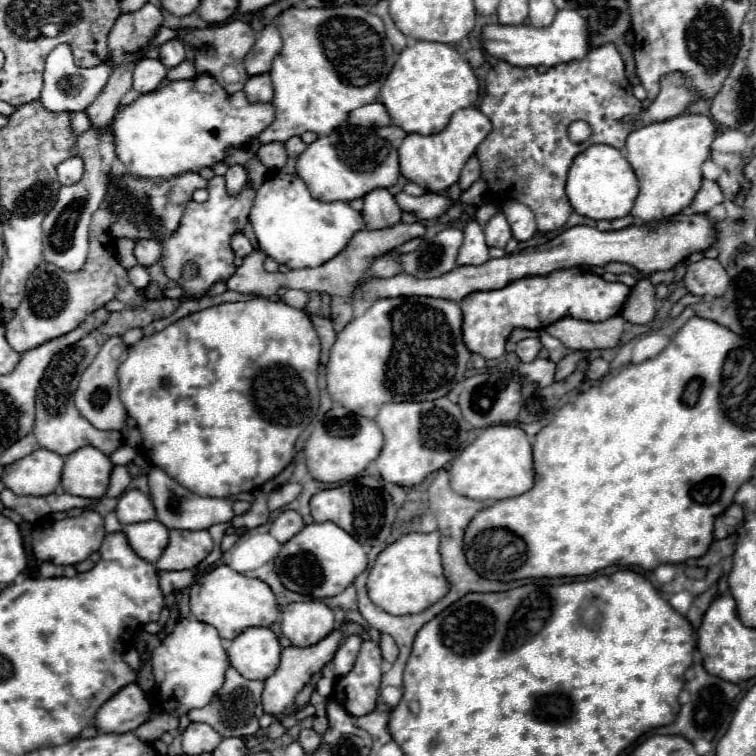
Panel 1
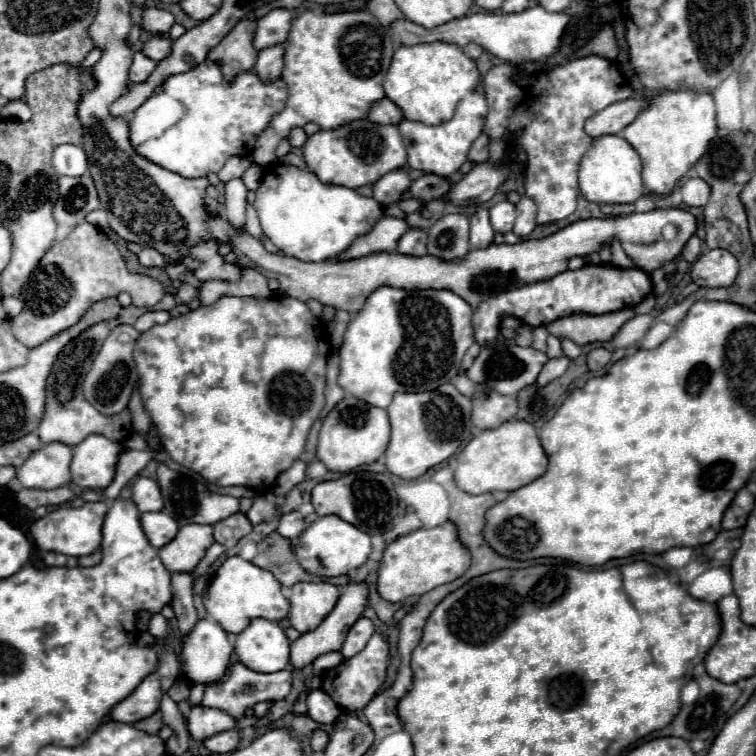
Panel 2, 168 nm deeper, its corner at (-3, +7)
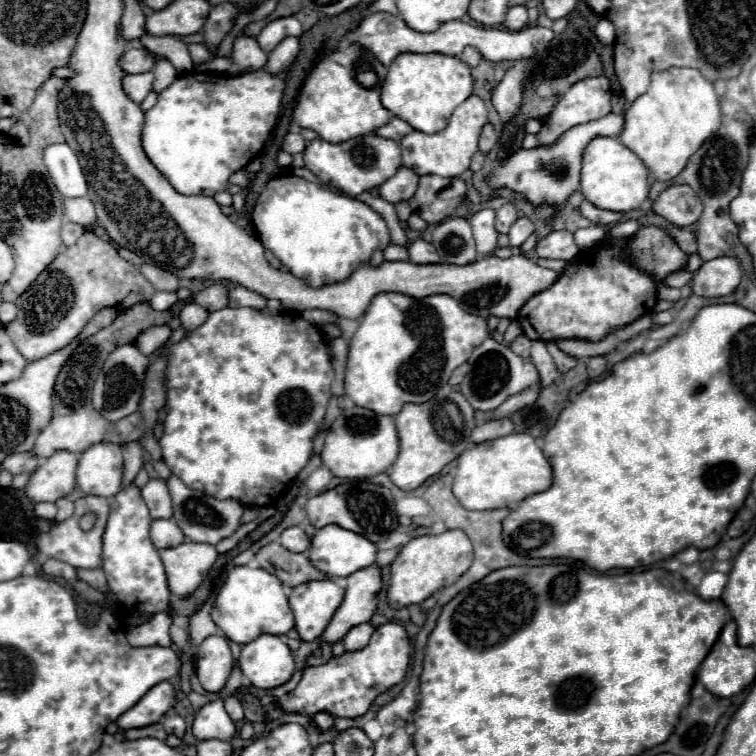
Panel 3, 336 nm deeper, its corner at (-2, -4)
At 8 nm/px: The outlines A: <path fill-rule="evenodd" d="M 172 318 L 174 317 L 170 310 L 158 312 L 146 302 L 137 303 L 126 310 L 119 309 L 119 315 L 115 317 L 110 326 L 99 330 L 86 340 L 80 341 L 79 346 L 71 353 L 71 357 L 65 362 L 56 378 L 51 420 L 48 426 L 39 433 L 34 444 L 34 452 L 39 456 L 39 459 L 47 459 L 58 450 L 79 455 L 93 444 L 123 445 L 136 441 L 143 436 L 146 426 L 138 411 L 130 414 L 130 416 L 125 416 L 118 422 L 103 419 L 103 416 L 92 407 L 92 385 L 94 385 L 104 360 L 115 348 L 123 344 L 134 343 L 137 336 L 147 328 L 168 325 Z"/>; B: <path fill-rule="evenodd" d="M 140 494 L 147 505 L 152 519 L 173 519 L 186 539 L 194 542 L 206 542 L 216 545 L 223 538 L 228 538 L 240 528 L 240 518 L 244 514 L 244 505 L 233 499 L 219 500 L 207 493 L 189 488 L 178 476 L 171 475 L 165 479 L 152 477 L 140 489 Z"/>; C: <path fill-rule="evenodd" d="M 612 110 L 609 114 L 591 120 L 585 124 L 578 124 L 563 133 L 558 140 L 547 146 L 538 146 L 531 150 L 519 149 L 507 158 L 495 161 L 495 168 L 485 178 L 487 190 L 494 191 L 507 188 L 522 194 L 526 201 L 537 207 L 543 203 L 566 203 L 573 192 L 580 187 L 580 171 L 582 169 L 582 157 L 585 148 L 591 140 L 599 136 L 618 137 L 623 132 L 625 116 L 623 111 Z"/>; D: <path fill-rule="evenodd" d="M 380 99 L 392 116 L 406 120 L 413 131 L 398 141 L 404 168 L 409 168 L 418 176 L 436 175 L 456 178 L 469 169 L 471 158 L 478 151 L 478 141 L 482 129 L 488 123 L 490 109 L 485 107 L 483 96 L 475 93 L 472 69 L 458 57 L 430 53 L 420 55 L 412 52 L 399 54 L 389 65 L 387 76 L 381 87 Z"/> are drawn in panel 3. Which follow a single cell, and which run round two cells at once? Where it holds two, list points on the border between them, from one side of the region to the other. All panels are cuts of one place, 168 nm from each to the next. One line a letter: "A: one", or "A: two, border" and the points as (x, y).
A: one
B: two, border (165, 481), (165, 488), (171, 501), (172, 518)
C: one
D: two, border (474, 92), (451, 113), (446, 126), (441, 131), (425, 133), (419, 129), (413, 129)

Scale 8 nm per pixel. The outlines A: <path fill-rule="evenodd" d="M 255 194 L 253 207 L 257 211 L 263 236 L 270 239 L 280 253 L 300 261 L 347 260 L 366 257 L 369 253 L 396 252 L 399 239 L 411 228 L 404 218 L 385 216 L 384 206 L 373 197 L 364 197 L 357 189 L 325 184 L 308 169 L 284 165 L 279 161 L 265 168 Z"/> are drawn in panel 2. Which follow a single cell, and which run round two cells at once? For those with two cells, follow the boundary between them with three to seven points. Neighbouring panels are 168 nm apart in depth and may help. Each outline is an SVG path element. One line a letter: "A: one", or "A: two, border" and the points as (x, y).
A: two, border (384, 216), (361, 236), (337, 258)

